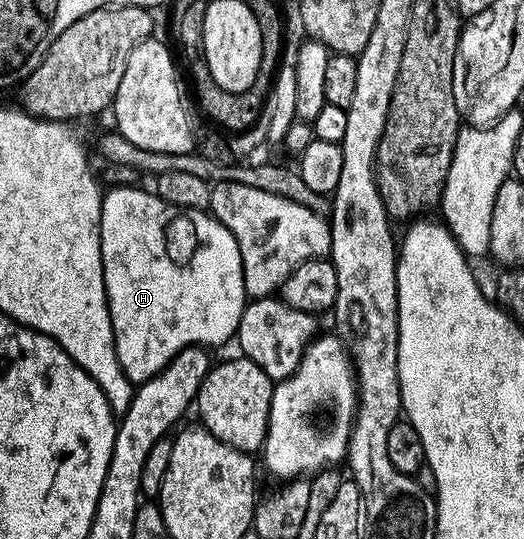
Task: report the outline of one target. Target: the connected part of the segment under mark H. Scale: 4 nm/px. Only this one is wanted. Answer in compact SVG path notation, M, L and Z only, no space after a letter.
M142 186L111 187L109 191L102 198L100 222L106 301L112 318L116 358L131 384L137 386L160 374L180 350L195 346L210 350L213 344L226 344L229 340L231 343L248 297L236 238L209 211L172 206L153 191L145 192Z

